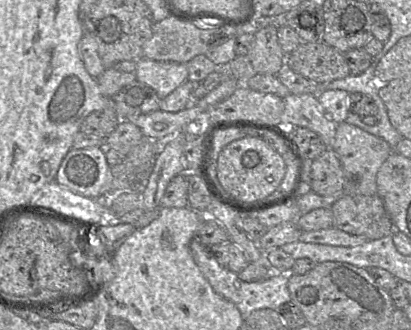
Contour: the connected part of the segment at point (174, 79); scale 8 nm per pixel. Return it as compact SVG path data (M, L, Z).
M140 58L136 62L136 80L152 88L160 99L165 98L188 80L187 67L183 63L160 62Z

